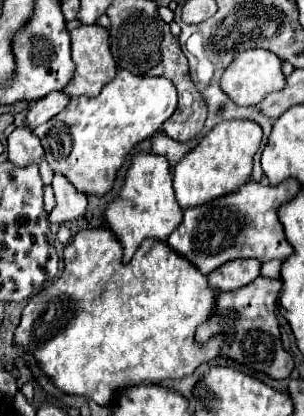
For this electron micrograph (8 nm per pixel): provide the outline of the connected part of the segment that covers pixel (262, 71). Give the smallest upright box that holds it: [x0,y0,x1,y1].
[219,49,285,105]

